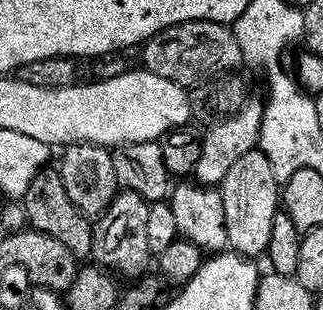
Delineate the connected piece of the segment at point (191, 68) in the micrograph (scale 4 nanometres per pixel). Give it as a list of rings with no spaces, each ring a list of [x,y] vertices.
[[[192,21],[164,29],[143,46],[144,68],[182,87],[196,87],[206,79],[232,74],[246,64],[236,32],[214,21]]]

